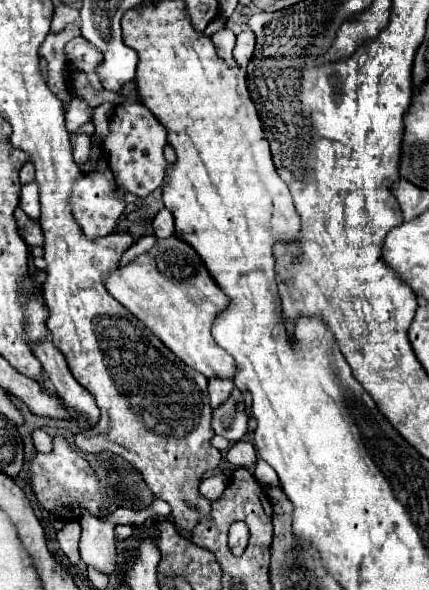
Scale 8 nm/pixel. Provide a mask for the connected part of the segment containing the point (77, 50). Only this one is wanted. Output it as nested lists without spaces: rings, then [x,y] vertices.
[[[82,36],[72,38],[72,40],[64,46],[64,50],[66,50],[66,56],[70,58],[70,62],[74,62],[74,66],[76,66],[78,70],[86,72],[88,80],[92,82],[92,86],[94,86],[94,88],[102,88],[98,76],[94,74],[94,68],[103,60],[102,52],[100,52],[94,44],[90,44],[86,38],[82,38]]]

